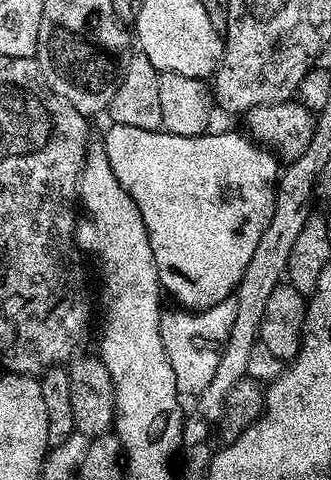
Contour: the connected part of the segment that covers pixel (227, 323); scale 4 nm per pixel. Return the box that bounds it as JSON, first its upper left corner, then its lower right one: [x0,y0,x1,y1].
[161,295,236,394]

